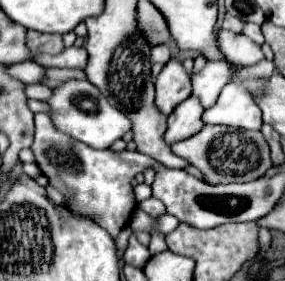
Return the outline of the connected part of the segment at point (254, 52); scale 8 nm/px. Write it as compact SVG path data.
M224 29L220 31L220 49L228 57L228 61L236 65L256 65L264 59L264 53L258 43L254 43L246 35L238 35Z

